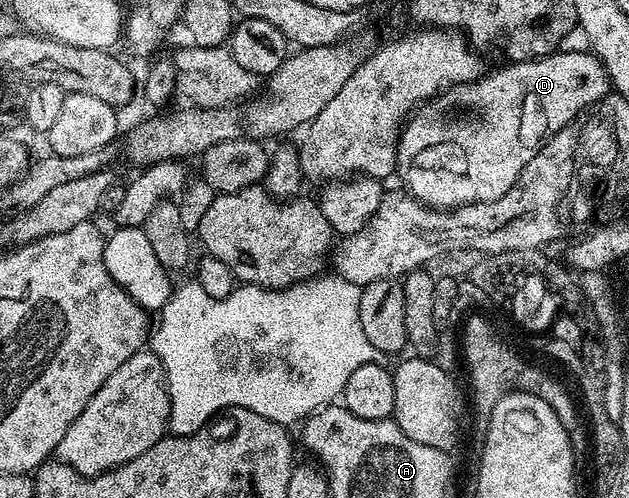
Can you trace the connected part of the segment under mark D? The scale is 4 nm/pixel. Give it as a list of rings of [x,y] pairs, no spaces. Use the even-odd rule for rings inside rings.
[[[556,50],[552,55],[545,55],[541,59],[528,59],[526,63],[510,62],[509,67],[501,67],[498,71],[482,74],[481,78],[474,79],[472,83],[458,83],[452,87],[446,87],[439,95],[420,104],[408,116],[407,122],[402,126],[401,134],[397,140],[397,166],[395,168],[396,178],[401,178],[400,186],[414,199],[425,204],[426,207],[438,209],[452,209],[455,207],[466,207],[468,203],[490,203],[499,201],[517,184],[517,178],[523,173],[523,169],[531,161],[531,157],[537,155],[539,150],[556,131],[564,131],[570,125],[569,122],[576,117],[580,111],[588,109],[592,103],[600,104],[605,99],[611,84],[604,65],[598,61],[597,56],[590,52],[567,53]]]

